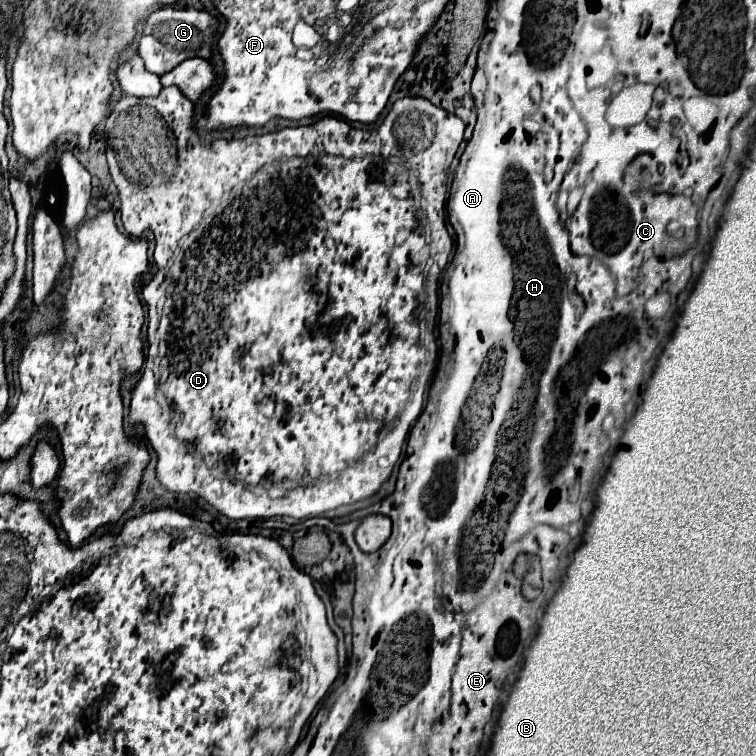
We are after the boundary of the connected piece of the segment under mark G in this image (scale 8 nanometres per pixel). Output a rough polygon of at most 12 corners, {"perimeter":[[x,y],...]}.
{"perimeter":[[155,10],[139,56],[161,74],[213,56],[219,20],[205,10]]}

